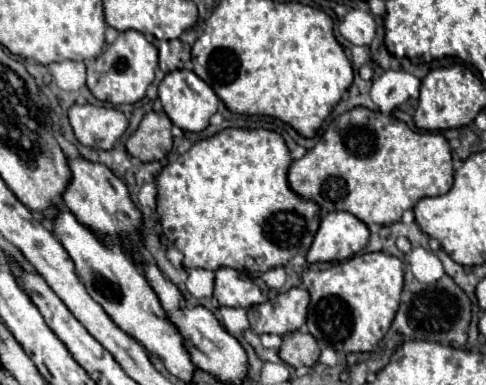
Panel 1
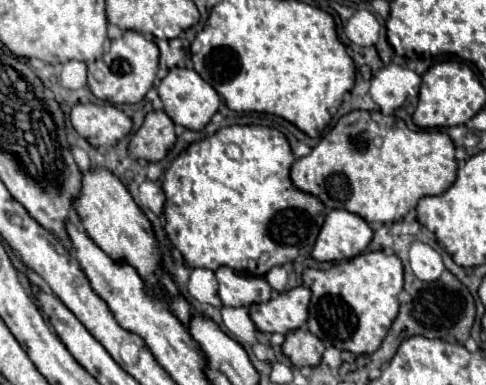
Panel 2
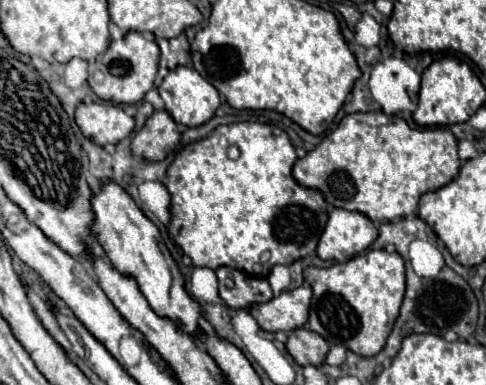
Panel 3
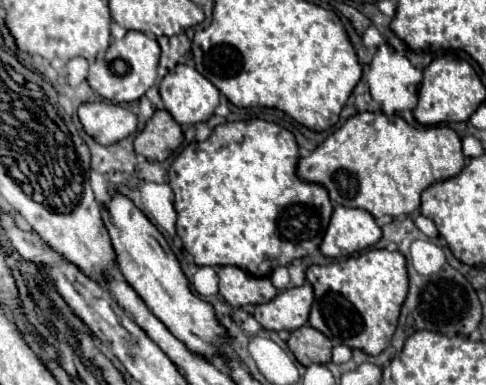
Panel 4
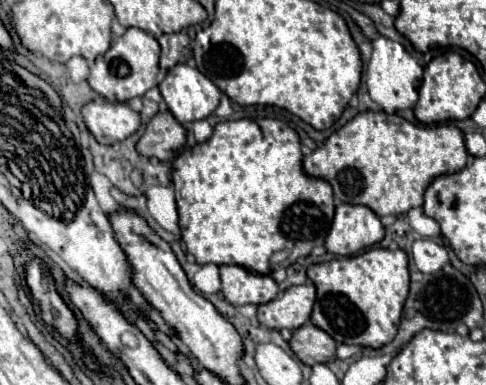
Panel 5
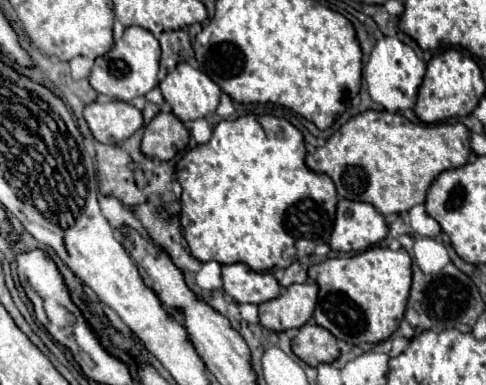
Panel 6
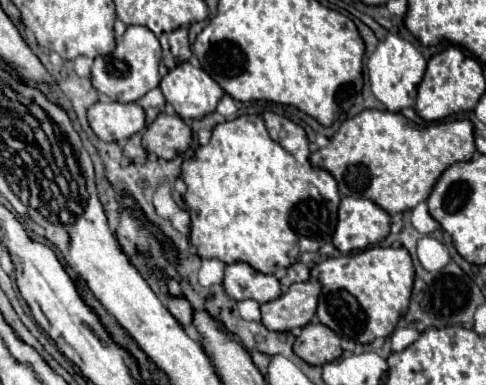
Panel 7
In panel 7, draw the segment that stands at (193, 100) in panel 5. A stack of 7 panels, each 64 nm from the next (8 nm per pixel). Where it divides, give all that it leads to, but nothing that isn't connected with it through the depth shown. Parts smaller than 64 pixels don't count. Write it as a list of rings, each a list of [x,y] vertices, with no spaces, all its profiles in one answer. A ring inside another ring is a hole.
[[[180,62],[170,70],[162,78],[160,90],[182,120],[200,120],[212,114],[224,96],[222,88],[202,68],[194,68],[190,62]]]

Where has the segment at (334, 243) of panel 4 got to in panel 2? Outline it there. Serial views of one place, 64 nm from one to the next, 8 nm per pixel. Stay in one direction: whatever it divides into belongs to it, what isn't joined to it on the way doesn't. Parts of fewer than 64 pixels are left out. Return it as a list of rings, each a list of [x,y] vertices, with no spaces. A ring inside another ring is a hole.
[[[332,210],[312,248],[312,258],[320,262],[338,262],[358,256],[372,240],[368,222],[348,210]]]

